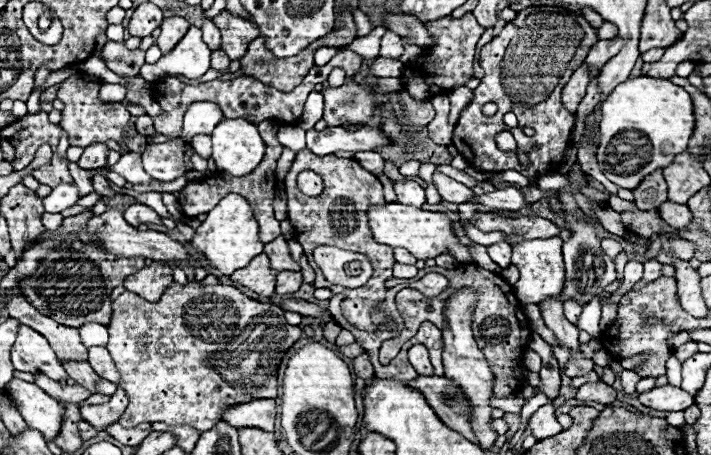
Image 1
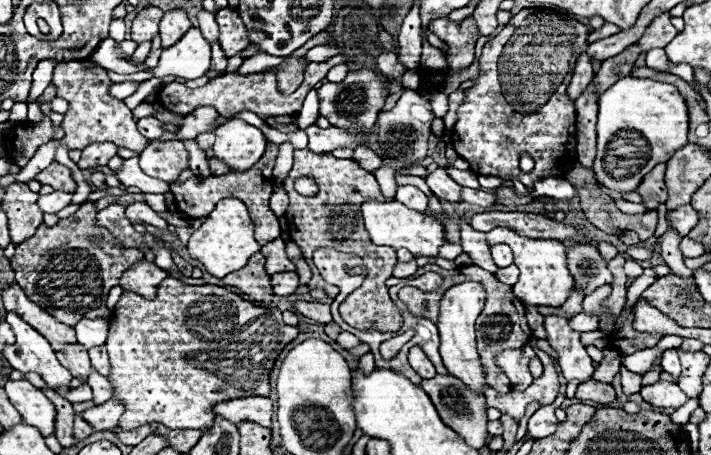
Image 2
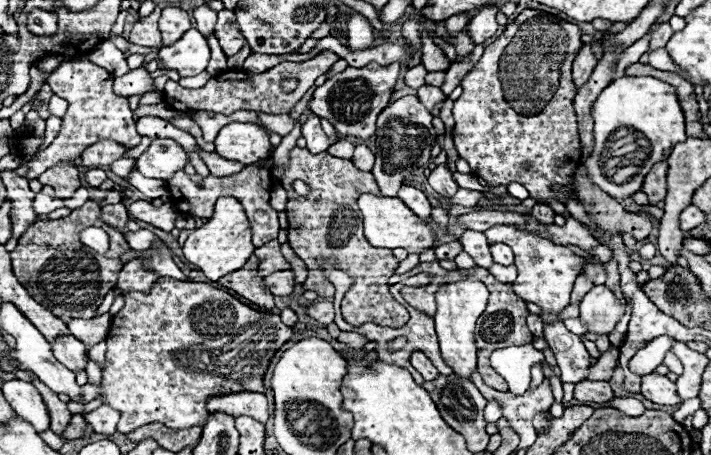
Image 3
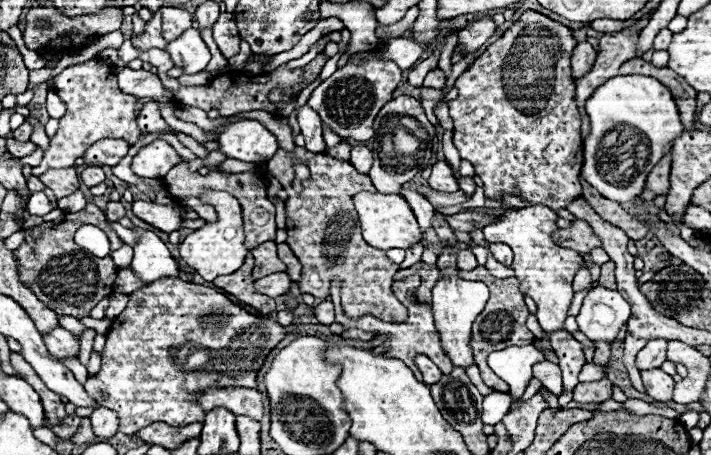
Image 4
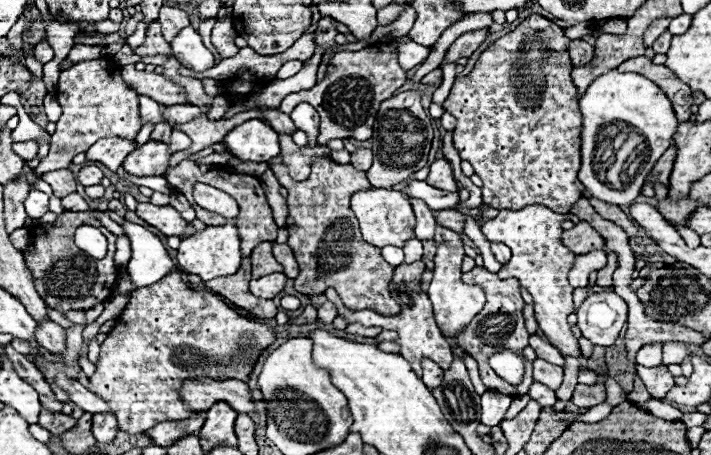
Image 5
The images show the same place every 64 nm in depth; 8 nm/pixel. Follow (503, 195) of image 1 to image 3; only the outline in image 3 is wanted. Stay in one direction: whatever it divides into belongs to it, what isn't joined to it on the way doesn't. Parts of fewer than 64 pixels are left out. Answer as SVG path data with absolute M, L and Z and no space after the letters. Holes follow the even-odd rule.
M458 188L458 192L452 198L448 198L448 202L450 204L460 204L460 206L476 206L478 198L480 198L480 192Z

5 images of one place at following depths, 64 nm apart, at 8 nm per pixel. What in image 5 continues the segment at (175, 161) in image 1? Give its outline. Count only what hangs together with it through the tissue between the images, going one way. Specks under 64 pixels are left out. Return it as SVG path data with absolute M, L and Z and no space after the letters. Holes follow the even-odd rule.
M150 140L140 148L132 150L122 166L132 176L162 176L170 160L170 152L166 150L164 142Z

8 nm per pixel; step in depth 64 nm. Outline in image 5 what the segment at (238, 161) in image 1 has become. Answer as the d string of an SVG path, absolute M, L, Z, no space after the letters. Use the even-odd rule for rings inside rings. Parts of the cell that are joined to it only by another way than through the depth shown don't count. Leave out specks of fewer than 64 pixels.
M252 118L226 134L226 150L240 160L268 162L280 154L278 134L262 120Z

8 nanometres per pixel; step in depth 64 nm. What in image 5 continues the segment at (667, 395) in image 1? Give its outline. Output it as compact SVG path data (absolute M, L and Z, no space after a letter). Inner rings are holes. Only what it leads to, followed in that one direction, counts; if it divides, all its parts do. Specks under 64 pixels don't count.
M636 364L636 374L642 378L642 382L646 384L652 398L658 398L658 400L664 400L668 390L674 386L674 376L662 364L654 366L654 368L646 368L646 366Z

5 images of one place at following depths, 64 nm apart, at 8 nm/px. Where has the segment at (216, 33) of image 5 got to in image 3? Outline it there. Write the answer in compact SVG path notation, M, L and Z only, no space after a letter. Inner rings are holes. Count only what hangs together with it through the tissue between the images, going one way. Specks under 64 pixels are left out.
M220 10L218 12L218 22L216 22L214 36L218 38L218 42L220 42L220 46L222 46L226 56L236 54L246 44L244 36L238 30L236 16L234 16L232 10Z

